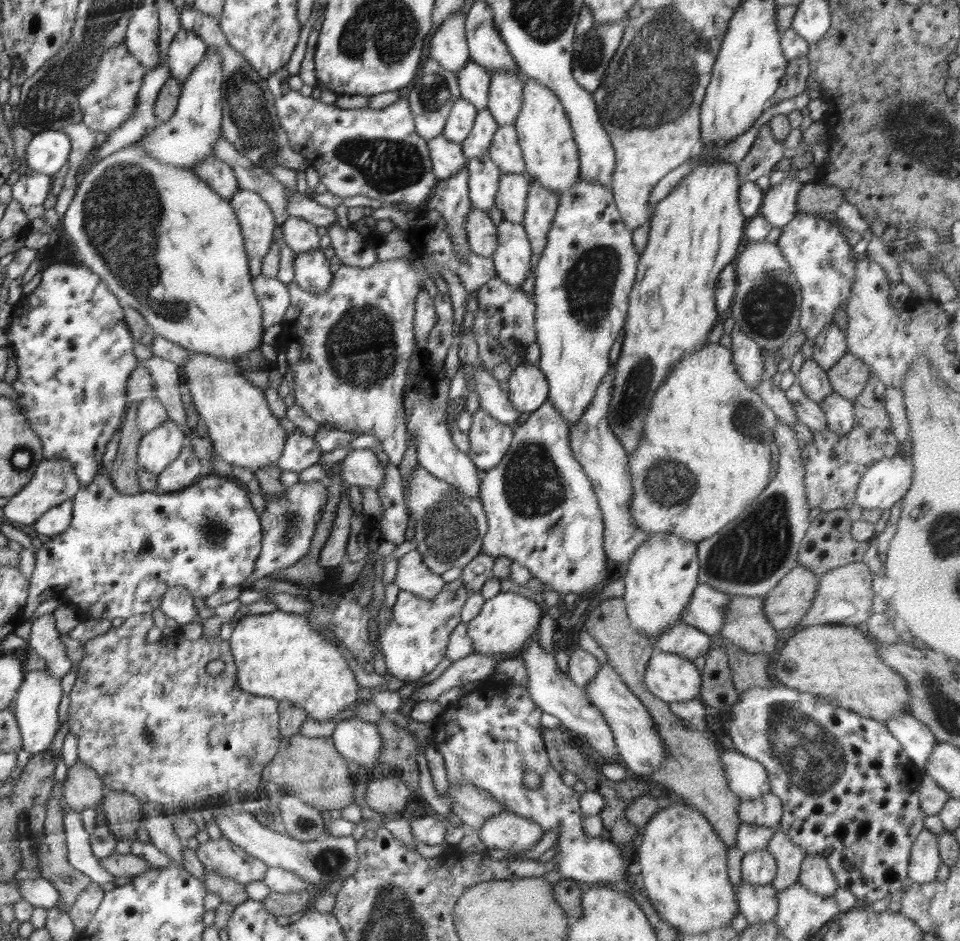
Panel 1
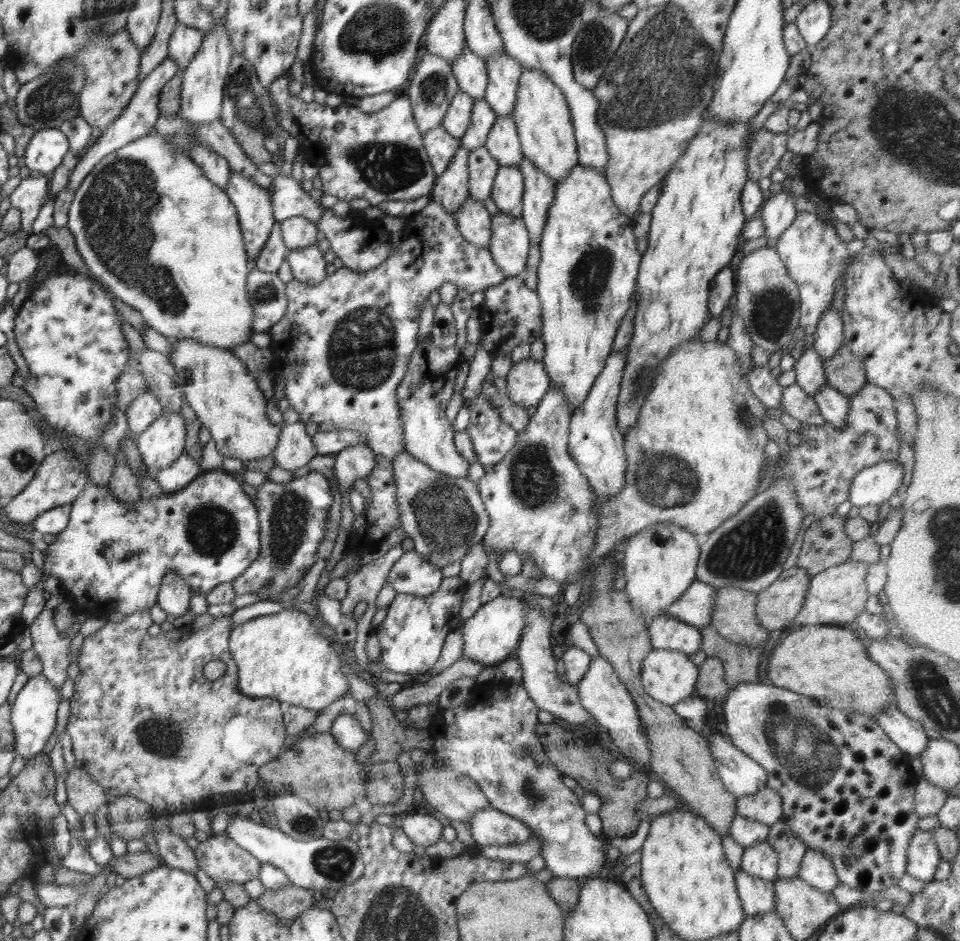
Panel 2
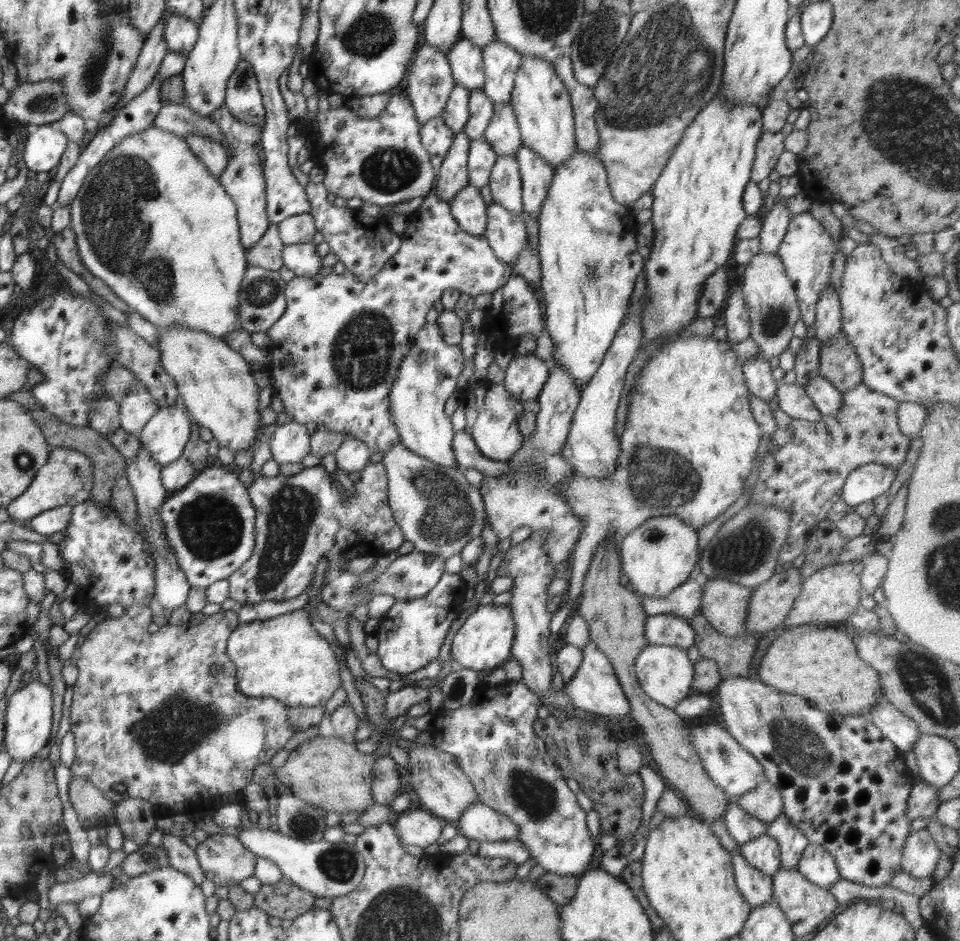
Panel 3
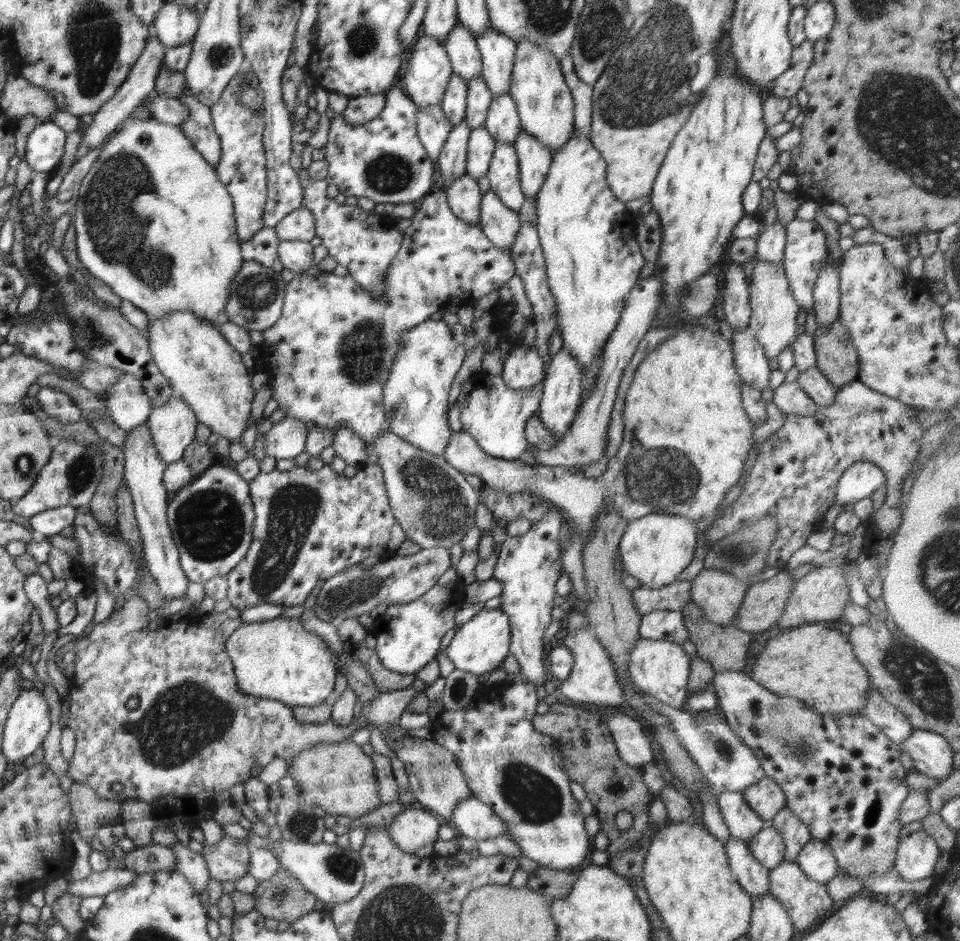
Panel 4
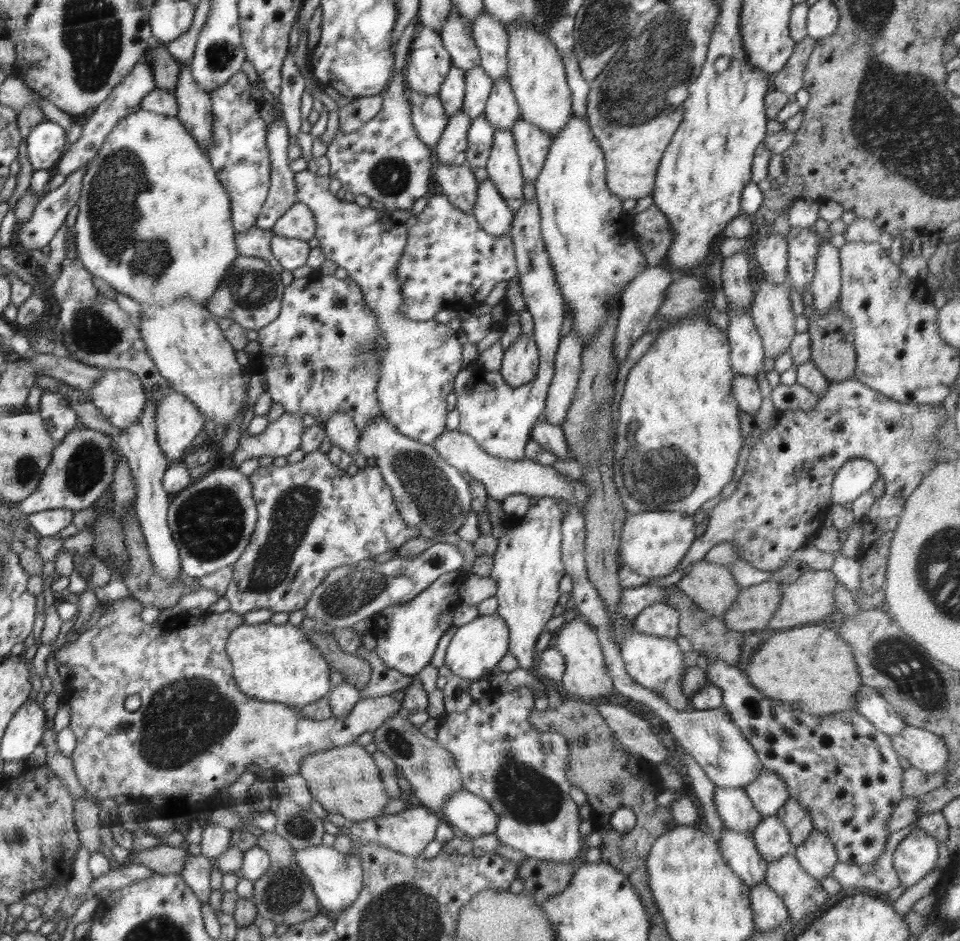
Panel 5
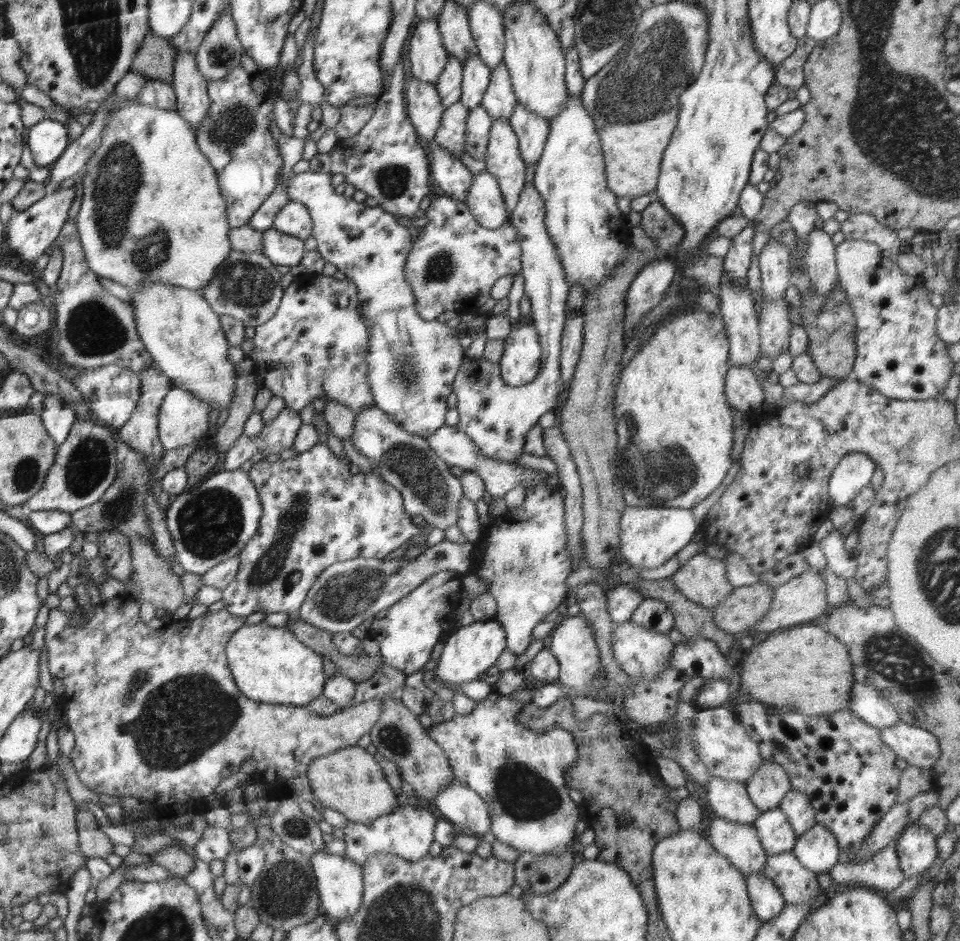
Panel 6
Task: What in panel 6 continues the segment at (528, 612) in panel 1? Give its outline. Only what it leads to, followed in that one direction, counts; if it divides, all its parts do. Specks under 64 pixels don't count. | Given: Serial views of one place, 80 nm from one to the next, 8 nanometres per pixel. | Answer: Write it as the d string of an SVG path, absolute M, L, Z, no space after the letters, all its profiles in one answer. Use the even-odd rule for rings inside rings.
M494 617L474 621L470 625L462 625L459 629L453 629L445 639L438 665L433 670L433 675L428 677L429 684L439 691L441 691L442 685L435 681L436 676L444 684L450 684L449 687L443 687L443 693L452 689L452 686L476 680L484 675L488 668L496 664L499 656L506 650L504 627Z

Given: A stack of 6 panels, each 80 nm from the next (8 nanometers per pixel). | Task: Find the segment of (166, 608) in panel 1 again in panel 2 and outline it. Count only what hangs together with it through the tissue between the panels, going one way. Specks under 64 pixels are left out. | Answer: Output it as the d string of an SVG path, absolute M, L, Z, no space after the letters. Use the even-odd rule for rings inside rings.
M167 572L158 594L156 604L168 614L176 617L189 611L191 588L179 574Z

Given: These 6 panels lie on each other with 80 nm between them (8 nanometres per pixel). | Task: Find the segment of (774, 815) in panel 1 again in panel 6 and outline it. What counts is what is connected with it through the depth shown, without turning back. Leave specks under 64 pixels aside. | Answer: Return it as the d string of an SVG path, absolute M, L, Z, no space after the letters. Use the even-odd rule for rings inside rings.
M765 762L745 783L750 800L761 812L779 806L791 791L790 779L783 766Z

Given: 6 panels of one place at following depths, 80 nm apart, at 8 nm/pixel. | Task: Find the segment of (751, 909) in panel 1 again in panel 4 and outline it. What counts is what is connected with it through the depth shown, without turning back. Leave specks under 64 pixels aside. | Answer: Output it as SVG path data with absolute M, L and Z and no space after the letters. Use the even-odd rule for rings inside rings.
M730 836L725 844L729 867L742 891L750 897L762 897L769 893L769 869L762 866L748 850L746 840Z

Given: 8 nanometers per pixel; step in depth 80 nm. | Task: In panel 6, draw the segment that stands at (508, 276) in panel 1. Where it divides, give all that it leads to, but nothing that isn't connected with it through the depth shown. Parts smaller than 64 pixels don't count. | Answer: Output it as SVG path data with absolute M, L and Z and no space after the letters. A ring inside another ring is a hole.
M487 169L473 174L473 181L465 203L469 212L484 228L500 228L509 220L506 214L505 200L501 193L498 181Z

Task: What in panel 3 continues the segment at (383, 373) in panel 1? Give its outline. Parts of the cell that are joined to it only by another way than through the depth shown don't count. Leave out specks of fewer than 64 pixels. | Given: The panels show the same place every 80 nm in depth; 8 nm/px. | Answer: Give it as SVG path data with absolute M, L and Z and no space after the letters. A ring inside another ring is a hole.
M431 193L426 196L420 208L416 211L416 220L410 224L401 234L401 245L398 252L387 260L380 272L377 272L372 279L362 282L358 280L350 271L344 271L342 274L330 273L327 276L316 275L312 278L294 277L290 282L284 284L284 296L287 300L286 310L283 315L265 332L270 338L267 350L270 351L271 360L269 372L272 378L272 386L278 391L278 398L284 404L284 412L288 414L291 420L306 425L307 423L316 423L321 431L332 433L346 433L354 436L357 440L364 442L371 454L386 453L390 447L400 443L400 436L396 432L397 428L392 424L392 415L389 412L390 401L389 392L394 384L396 375L402 359L408 354L409 348L413 345L414 336L425 325L425 316L432 310L434 302L440 299L442 292L448 289L456 289L465 292L471 297L476 297L484 292L493 293L500 288L510 277L514 275L512 264L504 264L498 260L490 248L486 237L474 236L460 228L456 219L451 214L449 203L441 199L441 196Z

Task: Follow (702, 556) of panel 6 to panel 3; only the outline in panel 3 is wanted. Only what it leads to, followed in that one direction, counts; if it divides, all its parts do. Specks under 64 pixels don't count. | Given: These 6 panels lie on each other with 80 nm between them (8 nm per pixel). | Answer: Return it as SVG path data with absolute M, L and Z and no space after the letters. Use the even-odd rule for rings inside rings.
M704 579L702 600L701 600L701 610L700 612L706 617L706 620L711 623L711 625L720 633L725 634L726 636L751 636L754 635L755 638L756 632L750 632L746 628L747 621L747 610L749 607L749 602L753 593L753 589L741 584L736 584L730 580L705 580Z

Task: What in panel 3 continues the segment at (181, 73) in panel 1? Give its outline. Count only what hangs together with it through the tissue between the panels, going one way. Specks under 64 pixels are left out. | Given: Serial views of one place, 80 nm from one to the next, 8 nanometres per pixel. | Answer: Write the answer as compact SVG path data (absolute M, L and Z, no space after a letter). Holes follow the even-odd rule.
M168 10L164 22L164 36L169 52L181 52L188 55L199 37L198 21L192 21L184 15Z

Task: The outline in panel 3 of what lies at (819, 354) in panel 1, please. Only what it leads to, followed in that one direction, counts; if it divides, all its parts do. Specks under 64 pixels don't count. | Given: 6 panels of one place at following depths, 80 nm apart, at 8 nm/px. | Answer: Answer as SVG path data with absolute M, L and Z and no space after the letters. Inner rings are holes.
M827 282L820 293L815 312L813 326L816 330L816 338L820 342L831 342L841 331L841 302L838 293Z

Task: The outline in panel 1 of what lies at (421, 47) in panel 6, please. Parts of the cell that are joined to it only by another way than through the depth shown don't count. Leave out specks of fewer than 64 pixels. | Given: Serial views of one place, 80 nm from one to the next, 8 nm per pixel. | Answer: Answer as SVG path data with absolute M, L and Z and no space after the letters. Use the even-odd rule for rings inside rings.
M432 58L424 62L424 66L422 66L422 79L414 82L414 87L410 90L410 96L408 96L418 136L428 141L436 138L439 134L443 134L454 101L460 97L456 74L449 73Z

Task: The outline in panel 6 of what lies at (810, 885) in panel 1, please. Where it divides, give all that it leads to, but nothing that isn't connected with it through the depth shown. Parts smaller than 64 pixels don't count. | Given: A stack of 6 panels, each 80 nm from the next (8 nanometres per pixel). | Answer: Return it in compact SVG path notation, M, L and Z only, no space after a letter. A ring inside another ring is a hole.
M817 822L802 836L797 837L791 850L800 864L815 874L827 873L839 861L840 852L836 837L827 826Z

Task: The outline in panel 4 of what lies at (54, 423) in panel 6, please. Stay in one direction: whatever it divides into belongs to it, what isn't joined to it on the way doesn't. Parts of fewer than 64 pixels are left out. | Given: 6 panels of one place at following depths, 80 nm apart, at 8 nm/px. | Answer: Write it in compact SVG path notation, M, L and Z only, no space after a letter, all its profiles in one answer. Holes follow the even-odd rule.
M40 387L37 402L42 411L56 417L60 424L74 424L82 420L82 412L74 405L72 397L55 387Z

